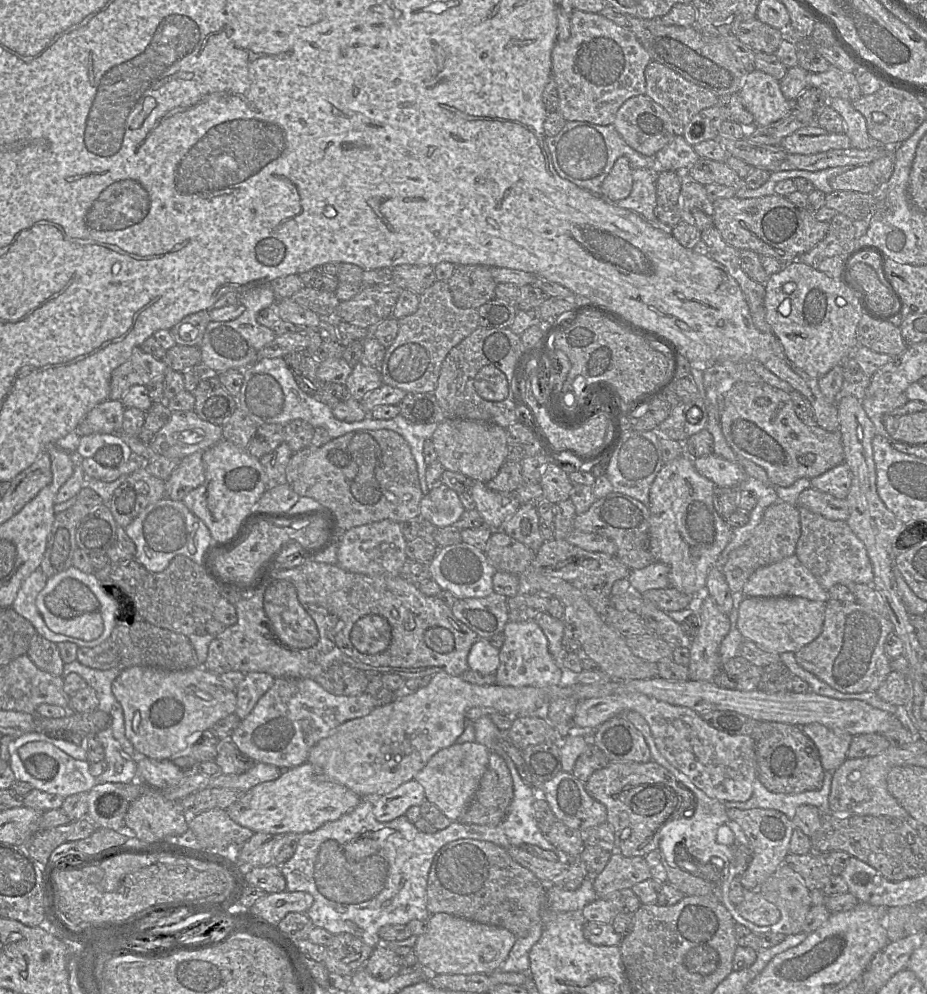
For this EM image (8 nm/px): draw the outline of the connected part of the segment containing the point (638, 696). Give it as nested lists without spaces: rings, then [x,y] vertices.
[[[628,693],[628,694],[619,694],[619,695],[609,695],[599,698],[591,698],[587,700],[580,701],[576,707],[575,716],[574,716],[574,725],[576,728],[576,732],[585,734],[589,740],[590,740],[590,734],[592,731],[594,731],[596,728],[601,726],[604,722],[608,721],[609,719],[621,715],[628,711],[634,711],[638,712],[648,723],[653,739],[655,741],[655,744],[660,751],[660,753],[669,761],[671,765],[673,765],[675,768],[680,770],[682,773],[684,773],[686,776],[689,777],[689,779],[693,782],[693,784],[702,790],[708,797],[712,799],[716,799],[722,803],[724,802],[746,802],[748,801],[753,793],[753,783],[755,779],[757,778],[757,760],[756,760],[756,752],[755,752],[755,743],[751,736],[745,736],[745,735],[737,735],[737,736],[731,736],[724,732],[721,732],[709,724],[707,724],[701,717],[700,714],[697,712],[683,706],[675,706],[668,704],[666,702],[659,701],[653,697],[647,696],[645,694],[641,693]]]

